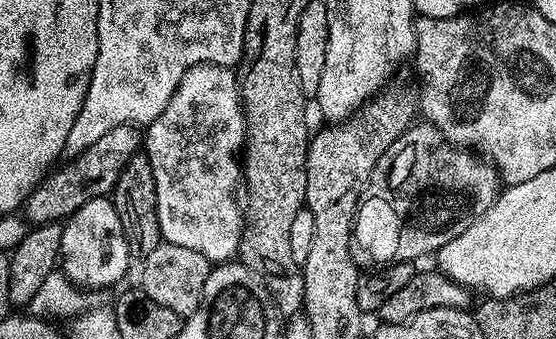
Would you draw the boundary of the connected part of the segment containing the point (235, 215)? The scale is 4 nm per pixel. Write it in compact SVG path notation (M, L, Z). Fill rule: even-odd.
M203 64L191 68L179 80L175 96L159 112L155 121L148 123L143 134L143 152L151 160L155 172L155 200L157 219L164 241L192 248L207 256L211 264L236 259L245 227L242 203L237 203L237 190L243 186L242 154L245 149L245 109L241 106L241 93L236 73L228 66Z

